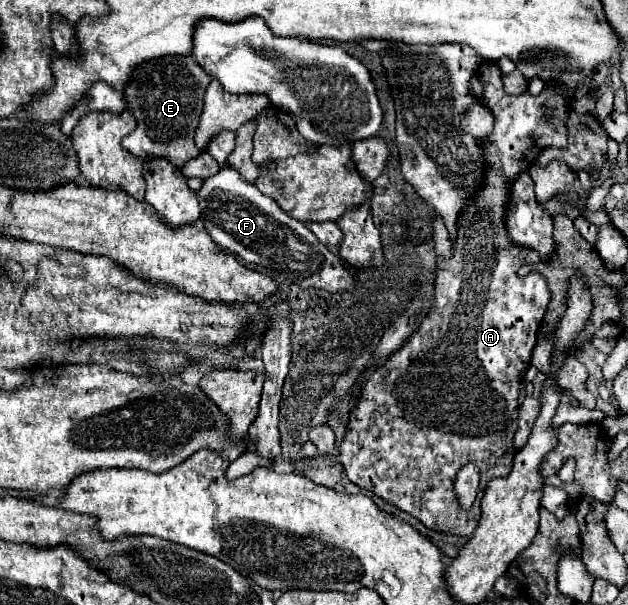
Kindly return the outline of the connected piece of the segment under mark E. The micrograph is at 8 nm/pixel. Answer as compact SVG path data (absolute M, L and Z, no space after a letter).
M190 54L162 56L136 66L124 86L124 100L134 114L138 128L130 134L130 138L122 140L122 146L134 156L162 156L176 168L184 168L188 160L202 154L194 142L194 134L202 116L208 84L208 74Z

